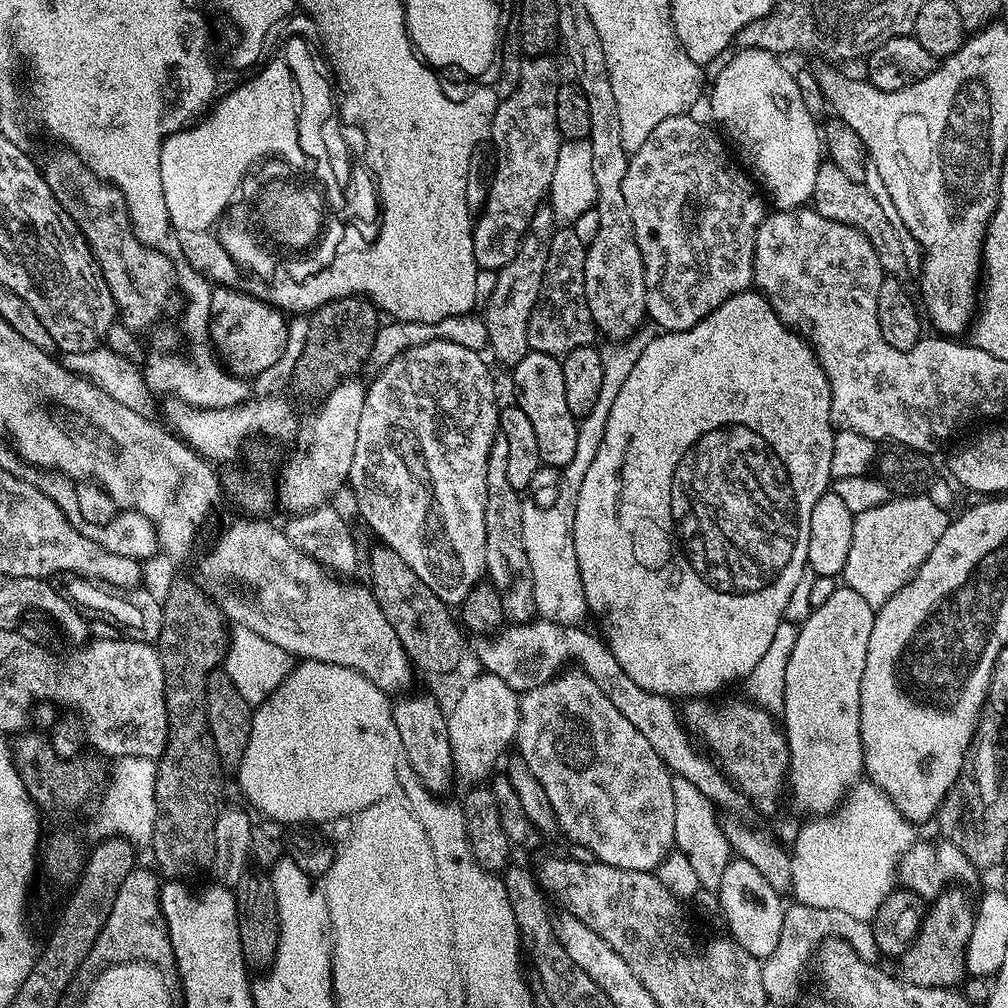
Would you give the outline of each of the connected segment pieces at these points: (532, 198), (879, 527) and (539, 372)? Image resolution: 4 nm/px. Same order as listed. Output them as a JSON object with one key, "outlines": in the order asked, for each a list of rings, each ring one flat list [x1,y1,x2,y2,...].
{"outlines":[[[551,55,529,56,520,61,520,77,506,98,501,99,492,116,490,144,496,147,496,173,492,176,492,185,488,188,488,201,484,204,484,213,477,215,472,230,474,242,474,258,480,270,499,270,514,258,534,214,542,206,548,195,548,187,554,178,554,165,558,163,558,150,562,137,558,130,558,118,554,115,554,102,558,98,558,90,562,77,556,73,556,64]],[[928,494,896,496,854,516,854,538,850,538,850,554,846,554,842,580,854,594,866,598,872,609,882,607,912,580,950,523,950,516,930,497]],[[529,350,526,358,514,365,511,372,512,384,516,387,515,403,534,426,541,465,563,470,570,458,574,458,574,449,578,447,578,420,570,414,570,406,566,406,566,382,562,382,561,361,550,354]]]}

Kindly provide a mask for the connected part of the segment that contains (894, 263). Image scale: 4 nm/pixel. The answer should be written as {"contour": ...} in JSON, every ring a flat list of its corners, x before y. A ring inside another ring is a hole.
{"contour":[[831,162,821,163,818,179,814,181,814,194,810,204,822,218,830,218,834,222,850,224,868,239,870,246,874,246,874,254,878,254,878,262,882,270,892,278,909,275,908,259,902,250,902,236,897,225,882,214,882,206,878,206,875,196,867,187,863,188,860,180,850,178,850,174,842,174,838,166]]}

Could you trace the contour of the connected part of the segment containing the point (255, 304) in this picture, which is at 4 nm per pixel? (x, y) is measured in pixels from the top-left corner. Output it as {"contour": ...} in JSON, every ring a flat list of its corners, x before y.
{"contour":[[223,286,212,289,208,339,221,365,233,377,260,376,283,358,288,344,288,324,284,320,285,313,250,292]]}

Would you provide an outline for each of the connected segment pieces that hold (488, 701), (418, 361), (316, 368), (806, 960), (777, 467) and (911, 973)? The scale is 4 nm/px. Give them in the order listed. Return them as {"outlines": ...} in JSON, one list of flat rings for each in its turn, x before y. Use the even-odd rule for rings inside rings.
{"outlines":[[[485,672,470,679,461,690,452,708,447,711,447,737,450,740,453,773,468,782,478,784,485,781,494,771,500,756,506,747,512,746,515,741,517,728,520,725,519,695,513,691,502,678]],[[427,340,425,344,414,346,401,352,390,362,390,366,379,369,375,373,376,381,367,385,362,406,362,418,358,421,358,443,354,446,354,462,350,466,350,489,356,495,356,508,360,516,372,527,379,543,385,548,394,550,443,604,458,606,470,594,475,584,481,583,486,576,486,462,490,454,490,446,498,434,500,408,496,404,496,384,492,381,492,372,488,369,489,361,483,360,480,352,470,350,458,342,449,340]],[[343,296,317,308,309,320,312,321,304,332,304,345,296,360,296,384,312,392,327,394,335,384,355,377,359,373,356,371,367,365,382,316,371,300,363,296]],[[794,902,783,914,781,937,774,952,762,962,762,984,769,1001,790,1002,800,992,800,980,815,957,816,949,826,939,847,942,864,961,875,963,879,959,877,943,871,923,855,918,845,911,826,908,814,908],[793,904,793,905,792,905]],[[755,290,739,292,737,296,731,296,722,306,718,306,706,318,702,318,692,328,687,328,685,332,664,332,663,334,653,335,648,341,646,350,634,362,634,370,622,382,622,390,618,390,618,398,614,398,614,406,610,406,610,414,606,422,606,434,602,434,602,446,598,446,598,455,594,457,594,462,590,462,590,470,586,470,586,478,582,478,582,490,578,490,578,502,574,510,574,554,578,554,578,570,582,574,582,590,586,594,588,611,600,623,599,631,602,639,608,648,618,658,618,666,642,686,642,690,650,690,659,696,677,698,712,698,723,690,727,684,743,681,748,676,754,666,762,659,762,654,769,649,770,642,773,641,774,630,778,629,781,621,785,619,784,611,788,608,788,603,792,600,792,595,798,592,803,578,808,568,808,547,810,546,810,514,814,510,814,502,822,498,824,492,829,491,830,481,832,480,830,462,834,449,834,438,836,432,830,414,830,382,818,362,812,345,799,331,793,330,783,320,778,318,778,314,770,306,770,302]],[[949,886,945,888,939,896,931,901,932,909,923,913,920,929,916,932,914,942,898,960,898,964,900,964,899,979,905,980,907,984,921,984,927,988,952,988,960,979,965,979,964,951,968,948,972,933,974,900,971,900,960,888,963,887]]]}

